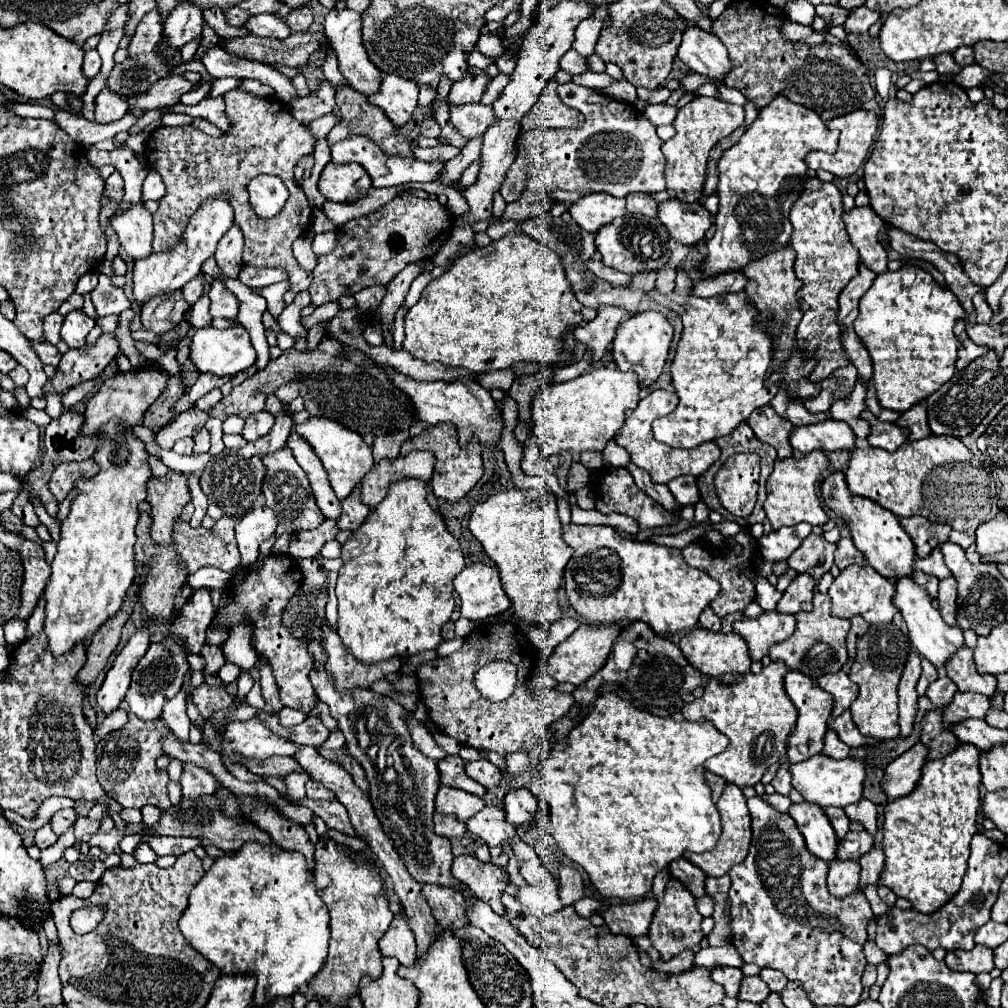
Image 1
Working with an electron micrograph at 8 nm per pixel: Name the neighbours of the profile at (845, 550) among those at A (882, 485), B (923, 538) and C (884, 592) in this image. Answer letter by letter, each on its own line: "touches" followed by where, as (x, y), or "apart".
A: apart
B: apart
C: touches (853, 564)

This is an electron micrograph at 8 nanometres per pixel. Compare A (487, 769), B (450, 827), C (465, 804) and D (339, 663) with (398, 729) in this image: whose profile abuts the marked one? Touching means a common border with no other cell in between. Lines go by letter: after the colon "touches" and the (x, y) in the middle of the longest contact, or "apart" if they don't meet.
A: apart
B: touches (435, 831)
C: touches (435, 797)
D: touches (336, 686)

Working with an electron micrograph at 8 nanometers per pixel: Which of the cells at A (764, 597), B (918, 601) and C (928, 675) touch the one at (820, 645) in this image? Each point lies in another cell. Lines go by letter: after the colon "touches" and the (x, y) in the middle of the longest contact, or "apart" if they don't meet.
A: apart
B: apart
C: apart

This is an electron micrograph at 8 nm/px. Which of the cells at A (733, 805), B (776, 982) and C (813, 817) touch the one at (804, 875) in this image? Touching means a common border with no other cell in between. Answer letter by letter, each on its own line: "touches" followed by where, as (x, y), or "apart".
A: touches (750, 838)
B: touches (777, 970)
C: touches (804, 839)

